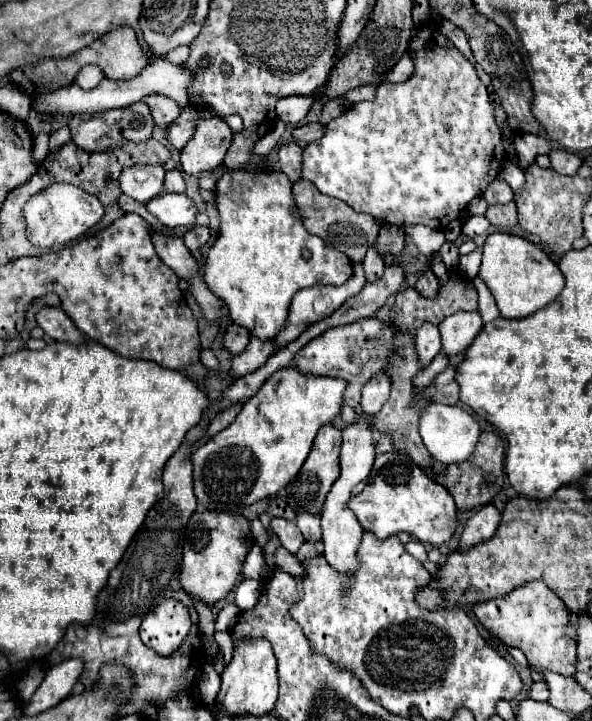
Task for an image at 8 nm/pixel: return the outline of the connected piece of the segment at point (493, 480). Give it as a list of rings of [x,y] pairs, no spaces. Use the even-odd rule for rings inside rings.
[[[481,432],[479,442],[475,446],[475,452],[469,460],[461,464],[449,464],[443,472],[431,470],[429,474],[447,488],[447,492],[453,496],[457,510],[471,510],[483,504],[489,504],[493,496],[503,488],[503,454],[505,454],[505,442],[495,432]]]

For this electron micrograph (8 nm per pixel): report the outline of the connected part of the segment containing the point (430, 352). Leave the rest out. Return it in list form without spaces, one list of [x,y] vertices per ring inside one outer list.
[[[423,324],[415,334],[415,344],[417,344],[417,358],[419,358],[419,364],[421,364],[421,370],[423,370],[431,364],[431,360],[441,350],[441,338],[439,338],[437,326]]]

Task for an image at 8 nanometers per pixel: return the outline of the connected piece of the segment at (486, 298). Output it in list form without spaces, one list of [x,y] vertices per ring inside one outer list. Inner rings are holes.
[[[479,276],[473,278],[473,284],[475,284],[477,292],[479,292],[479,314],[481,314],[483,322],[491,322],[491,320],[499,318],[499,308],[497,308],[497,304],[495,304],[493,294],[489,292],[487,284],[485,284]]]

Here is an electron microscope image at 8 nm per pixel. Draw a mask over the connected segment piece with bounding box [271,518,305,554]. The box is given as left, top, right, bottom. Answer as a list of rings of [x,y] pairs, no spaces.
[[[273,518],[273,520],[271,520],[271,530],[279,536],[281,544],[283,544],[291,554],[297,554],[297,550],[299,550],[301,544],[305,542],[305,538],[303,538],[303,534],[299,532],[299,528],[297,528],[293,522],[285,520],[285,518]]]

